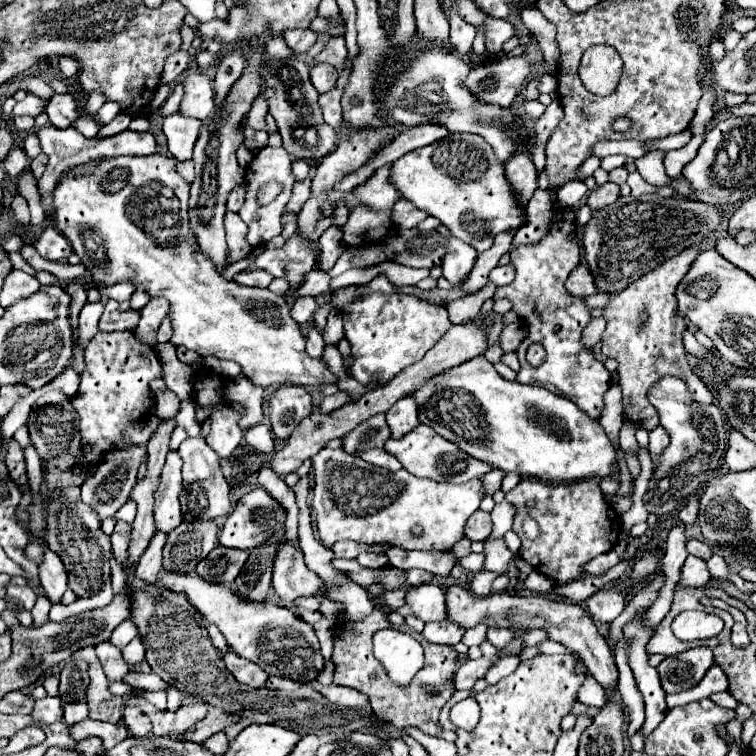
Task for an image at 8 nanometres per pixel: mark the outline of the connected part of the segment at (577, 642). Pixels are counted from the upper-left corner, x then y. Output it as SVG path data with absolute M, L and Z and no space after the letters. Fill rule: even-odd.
M447 586L445 588L445 604L447 604L447 620L455 622L461 628L471 628L477 624L485 624L489 628L509 628L509 630L533 630L543 628L551 640L565 644L569 650L577 652L587 672L601 684L603 690L615 692L619 672L615 666L615 658L605 638L597 632L591 616L579 604L553 602L543 596L517 596L517 594L489 594L485 598L473 596L463 586Z

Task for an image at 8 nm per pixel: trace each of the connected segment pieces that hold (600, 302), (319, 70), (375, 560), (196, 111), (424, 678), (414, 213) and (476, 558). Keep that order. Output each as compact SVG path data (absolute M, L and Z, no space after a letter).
M597 292L597 294L587 296L585 300L587 300L587 306L589 306L589 308L603 308L603 306L609 302L609 298L611 298L609 292Z
M315 64L315 68L311 68L311 82L319 94L325 94L335 88L337 70L331 64Z
M364 552L359 555L357 562L366 568L378 569L383 568L387 564L387 556L385 553L376 554L373 552Z
M201 72L185 78L185 96L181 100L181 112L199 120L205 120L213 110L213 80Z
M379 604L359 624L351 624L345 618L337 622L335 650L333 650L331 657L332 661L335 662L335 682L367 694L371 706L375 708L377 718L383 718L387 724L391 724L395 728L417 726L429 736L437 736L437 738L455 742L457 740L455 732L439 728L439 710L453 694L451 672L455 672L455 668L457 668L455 662L457 662L459 654L455 652L453 646L431 644L419 632L415 632L415 640L419 640L423 650L425 650L425 666L417 672L415 680L409 686L397 686L387 678L385 670L381 670L381 662L375 660L375 656L373 656L371 636L381 628L391 628L391 624L387 622L387 612Z
M399 198L391 210L391 220L395 228L417 228L427 218L427 212L415 208L411 202Z
M481 552L481 554L469 554L469 556L465 556L463 560L459 560L459 564L461 564L463 568L471 570L471 572L479 572L479 570L483 570L485 554L483 554L483 552Z

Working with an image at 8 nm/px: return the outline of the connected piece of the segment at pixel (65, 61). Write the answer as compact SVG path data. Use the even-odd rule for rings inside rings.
M61 56L59 58L59 64L57 64L59 72L65 76L65 78L71 78L79 72L79 62L75 58L69 58L69 56Z

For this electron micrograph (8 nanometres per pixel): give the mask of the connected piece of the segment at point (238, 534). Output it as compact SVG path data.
M257 486L255 490L247 492L235 506L235 510L225 520L221 532L219 532L219 544L225 548L253 548L263 542L267 542L277 530L281 530L283 522L287 518L287 510L263 488Z

